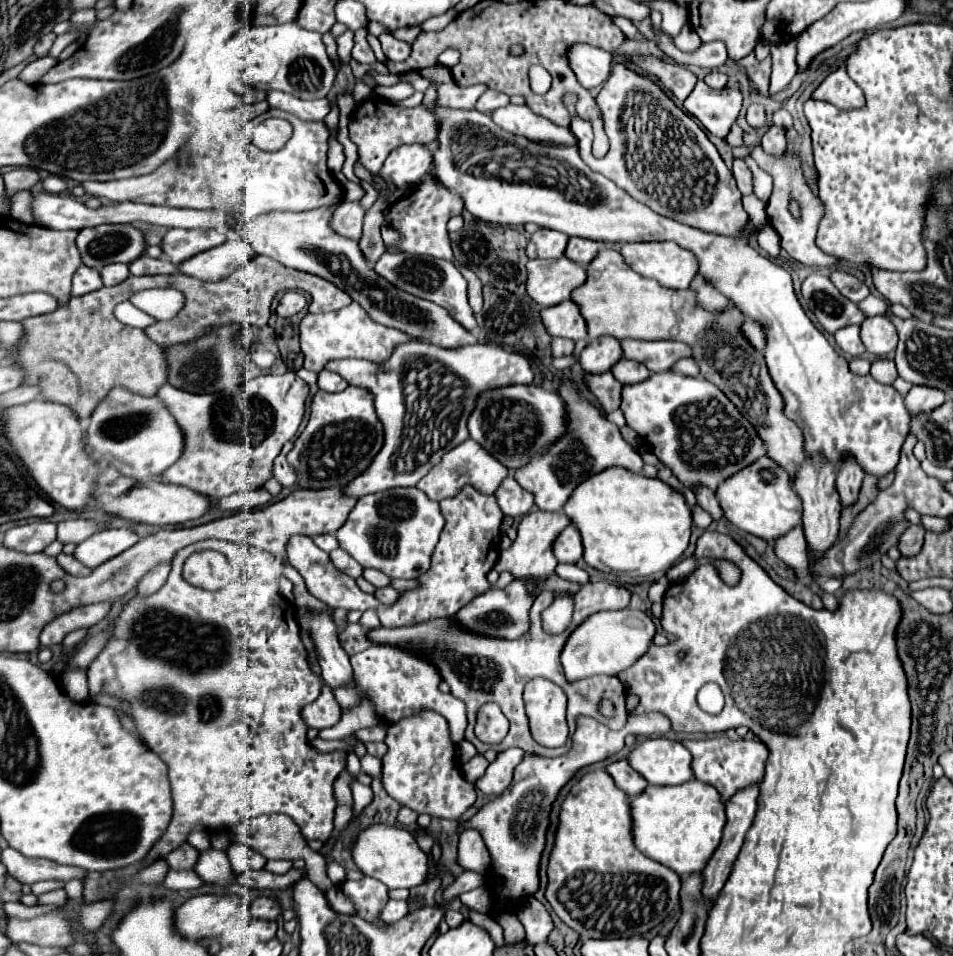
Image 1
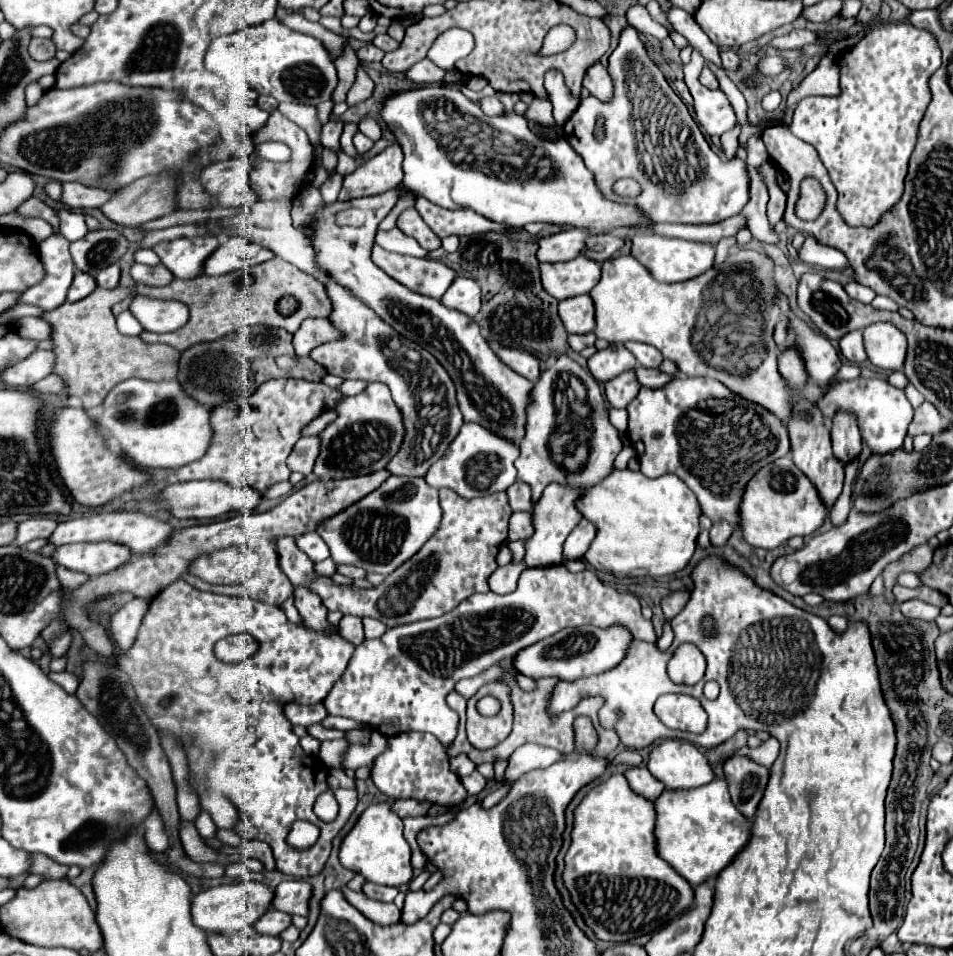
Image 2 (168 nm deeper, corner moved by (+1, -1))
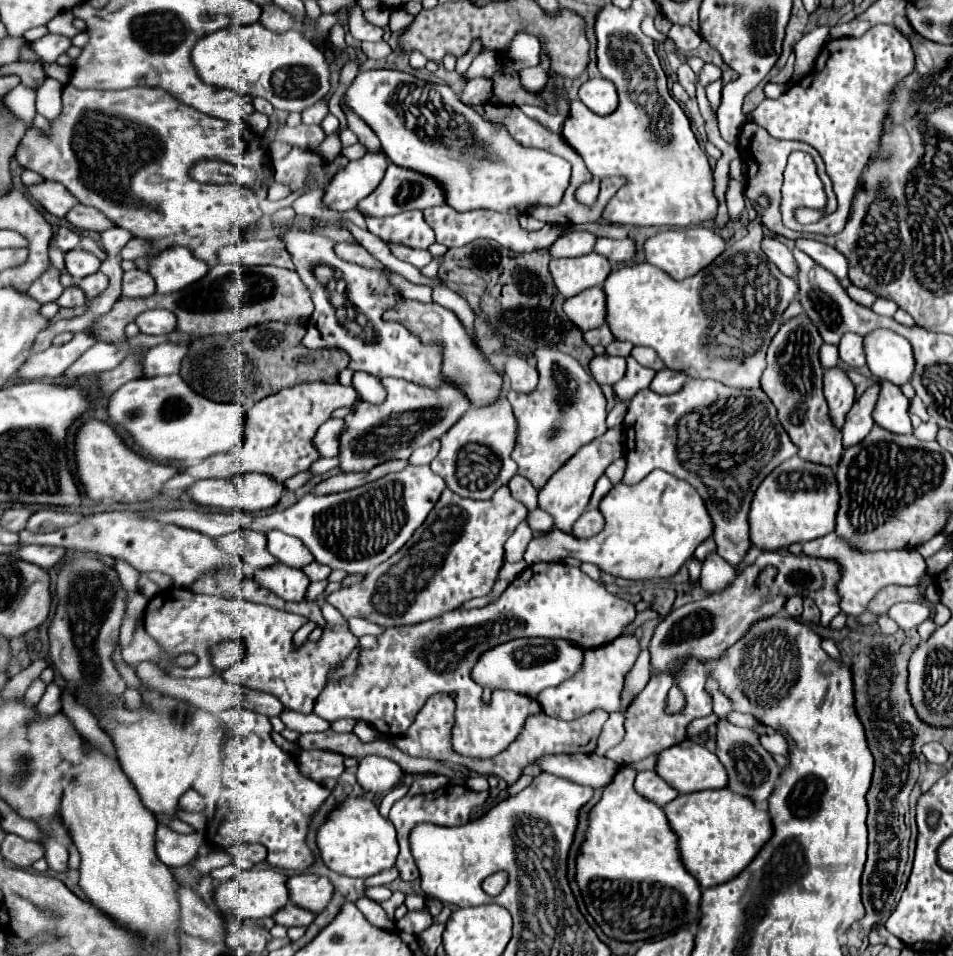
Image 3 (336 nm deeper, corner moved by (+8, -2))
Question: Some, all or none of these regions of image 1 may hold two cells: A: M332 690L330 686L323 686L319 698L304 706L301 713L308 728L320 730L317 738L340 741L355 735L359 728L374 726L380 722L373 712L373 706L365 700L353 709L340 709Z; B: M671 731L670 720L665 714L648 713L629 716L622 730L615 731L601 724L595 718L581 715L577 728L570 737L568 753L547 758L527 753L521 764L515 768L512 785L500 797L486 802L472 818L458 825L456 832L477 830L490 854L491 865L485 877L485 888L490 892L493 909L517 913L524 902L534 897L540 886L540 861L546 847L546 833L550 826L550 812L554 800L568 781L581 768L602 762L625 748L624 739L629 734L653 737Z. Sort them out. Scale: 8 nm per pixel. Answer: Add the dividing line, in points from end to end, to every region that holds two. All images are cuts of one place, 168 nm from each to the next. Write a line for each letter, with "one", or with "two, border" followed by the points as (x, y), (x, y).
A: two, border (344, 710), (333, 725), (320, 730)
B: one

